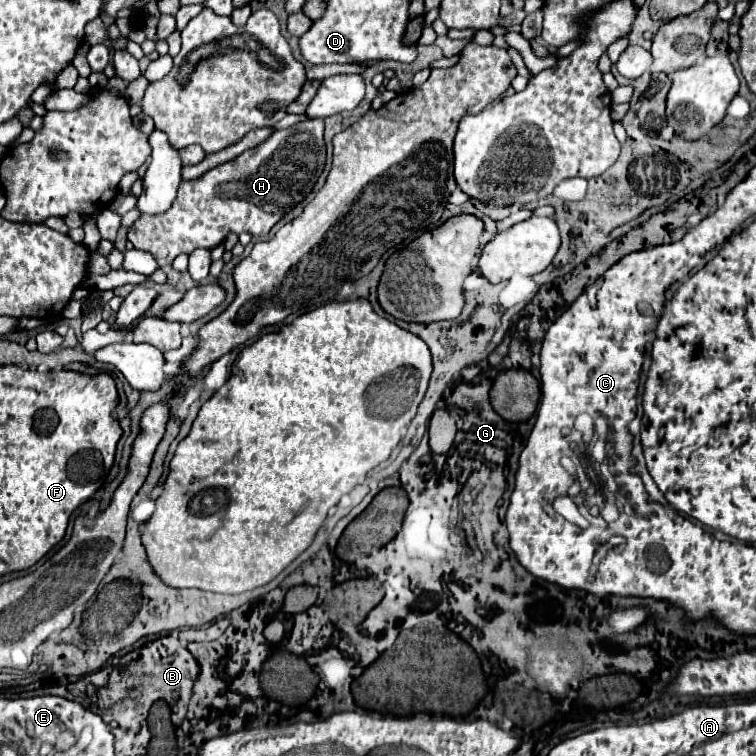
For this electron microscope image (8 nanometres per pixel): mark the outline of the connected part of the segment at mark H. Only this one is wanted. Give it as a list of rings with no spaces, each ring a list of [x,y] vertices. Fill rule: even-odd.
[[[321,118],[277,130],[257,148],[207,170],[195,180],[181,182],[171,210],[159,216],[141,216],[131,226],[127,238],[137,250],[151,252],[163,268],[181,252],[191,254],[197,248],[211,250],[223,244],[229,234],[249,232],[251,236],[267,236],[289,210],[305,200],[323,166],[325,142]]]

